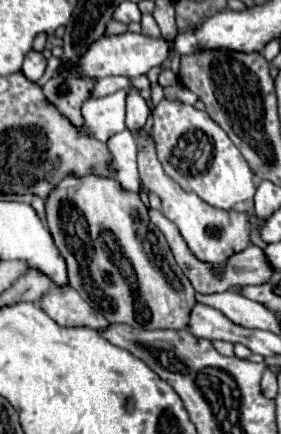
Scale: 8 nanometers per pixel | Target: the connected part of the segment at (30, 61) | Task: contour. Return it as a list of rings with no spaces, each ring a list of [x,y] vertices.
[[[31,50],[31,52],[27,52],[27,56],[25,56],[25,62],[23,62],[23,74],[29,78],[29,80],[39,80],[41,76],[43,76],[43,72],[45,72],[45,66],[47,66],[47,60],[45,60],[45,56],[41,54],[41,52],[35,52],[35,50]]]

